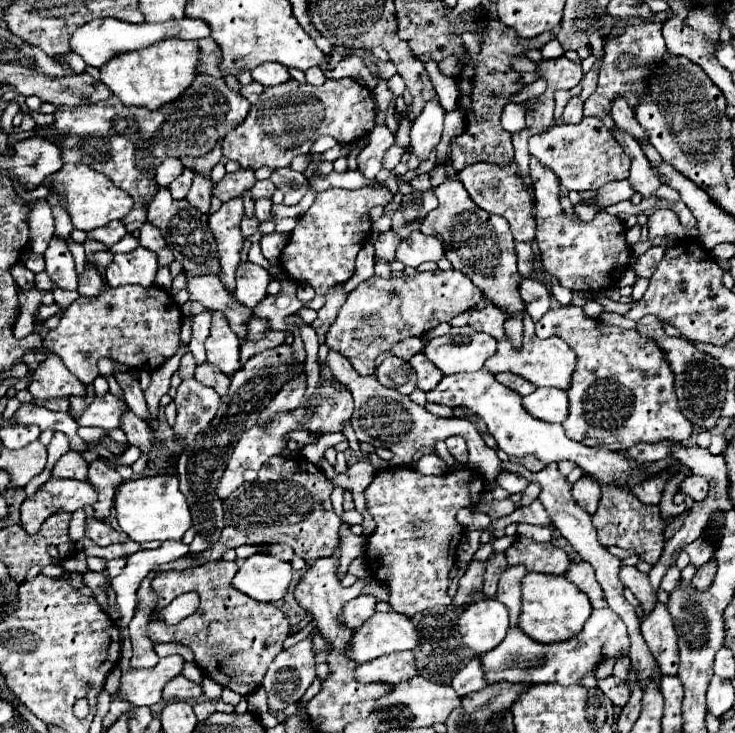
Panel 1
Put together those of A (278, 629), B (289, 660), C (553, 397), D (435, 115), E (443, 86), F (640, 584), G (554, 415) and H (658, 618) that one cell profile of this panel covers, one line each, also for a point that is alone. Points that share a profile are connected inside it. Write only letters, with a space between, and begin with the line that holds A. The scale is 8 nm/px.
A
B
C G
D
E
F
H

